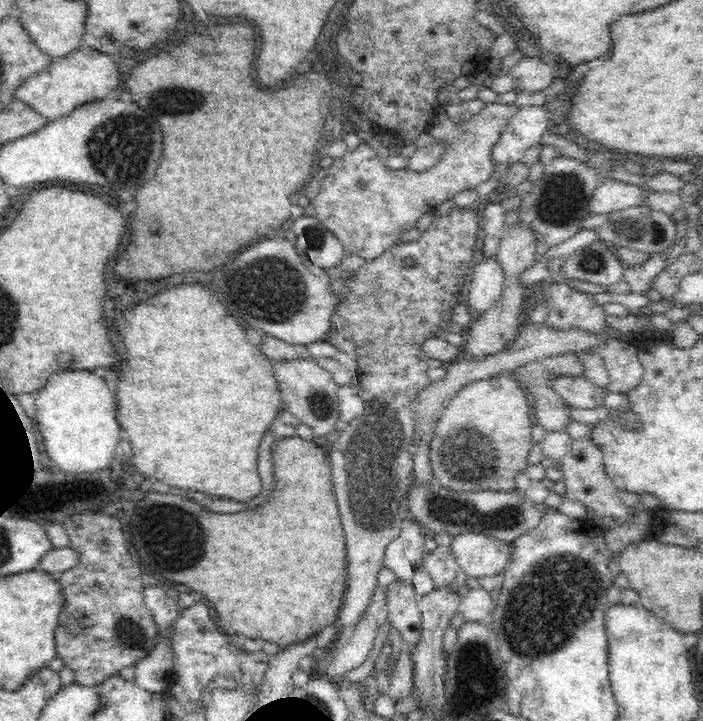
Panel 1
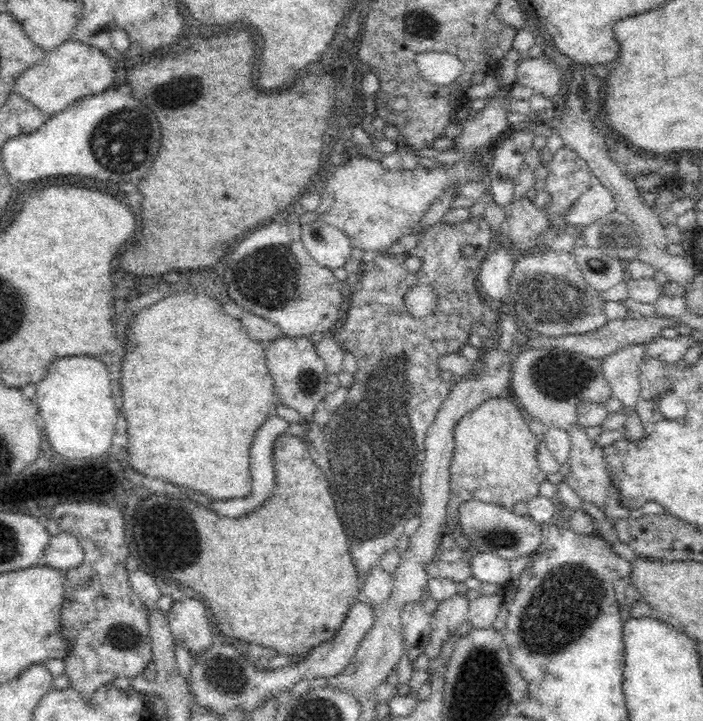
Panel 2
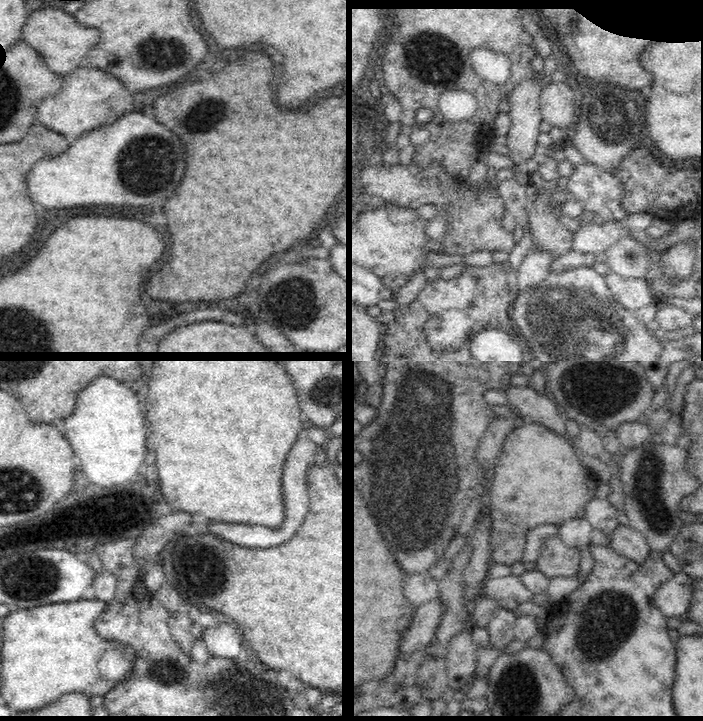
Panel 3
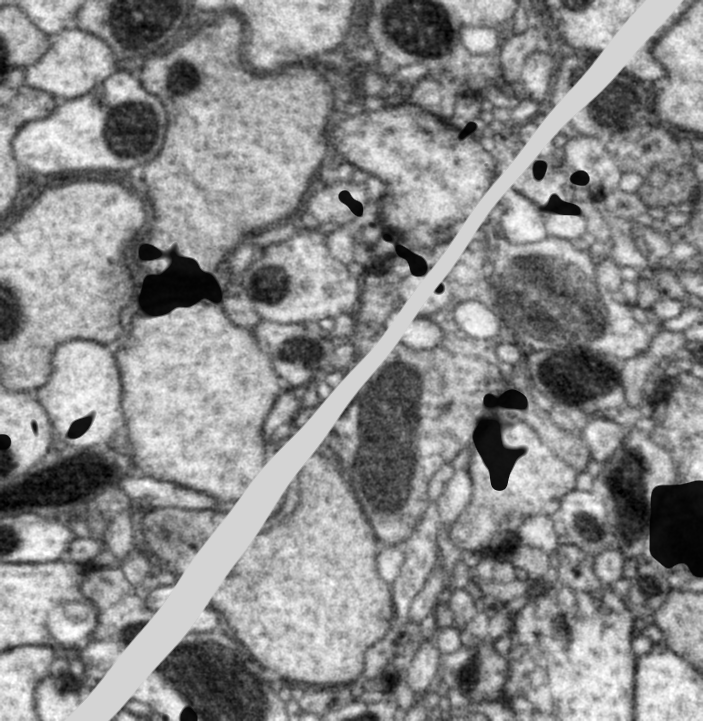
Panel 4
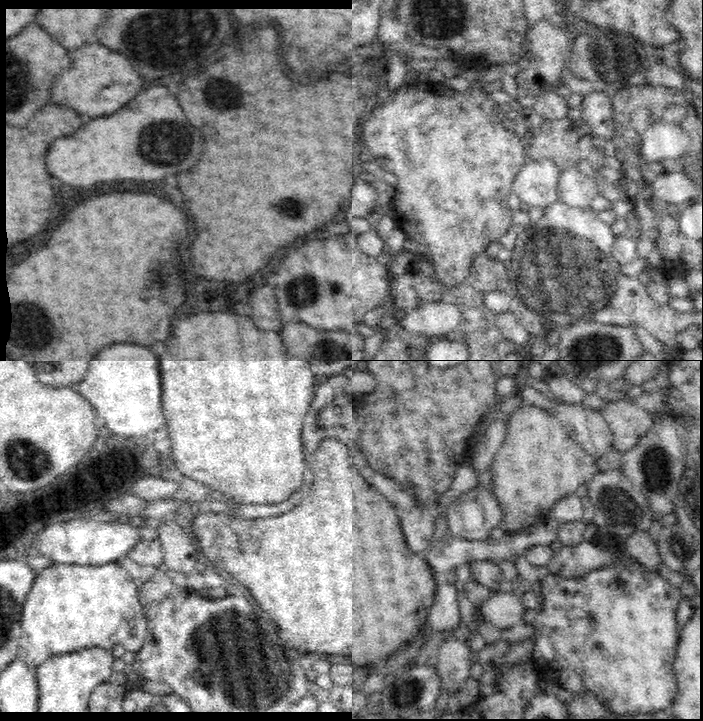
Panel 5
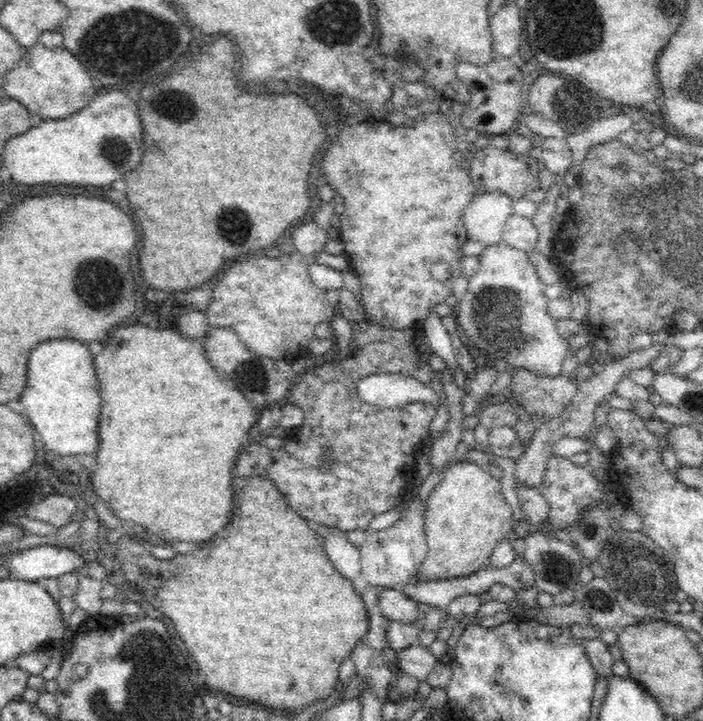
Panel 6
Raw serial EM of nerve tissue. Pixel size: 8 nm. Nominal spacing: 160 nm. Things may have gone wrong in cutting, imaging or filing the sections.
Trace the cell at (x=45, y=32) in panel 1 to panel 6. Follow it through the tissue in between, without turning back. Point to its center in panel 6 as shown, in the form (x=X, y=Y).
(x=30, y=12)

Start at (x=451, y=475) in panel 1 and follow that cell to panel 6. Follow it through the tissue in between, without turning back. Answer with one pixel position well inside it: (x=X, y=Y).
(x=466, y=516)

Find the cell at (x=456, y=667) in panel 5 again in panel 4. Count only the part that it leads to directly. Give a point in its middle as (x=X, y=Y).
(x=425, y=667)

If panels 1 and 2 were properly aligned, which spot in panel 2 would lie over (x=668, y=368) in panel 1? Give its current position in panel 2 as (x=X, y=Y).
(x=666, y=378)

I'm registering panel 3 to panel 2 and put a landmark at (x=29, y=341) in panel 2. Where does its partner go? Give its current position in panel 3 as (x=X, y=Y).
(x=51, y=374)

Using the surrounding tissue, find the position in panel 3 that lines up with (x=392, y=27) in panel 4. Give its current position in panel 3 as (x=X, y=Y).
(x=412, y=63)

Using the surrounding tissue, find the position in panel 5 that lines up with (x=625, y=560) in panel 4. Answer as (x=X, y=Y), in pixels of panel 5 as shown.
(x=650, y=527)

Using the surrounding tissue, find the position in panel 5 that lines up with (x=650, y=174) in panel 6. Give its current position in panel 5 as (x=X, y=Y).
(x=697, y=115)

